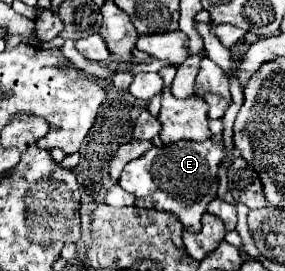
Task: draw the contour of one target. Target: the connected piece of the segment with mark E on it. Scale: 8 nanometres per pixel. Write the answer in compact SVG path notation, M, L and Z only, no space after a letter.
M211 138L203 142L179 140L161 148L153 146L141 158L129 162L123 168L119 184L135 196L137 208L153 208L163 210L167 214L175 214L175 218L179 218L185 230L199 232L201 218L207 212L207 202L217 198L217 172L225 156L227 150L223 142L213 142Z

